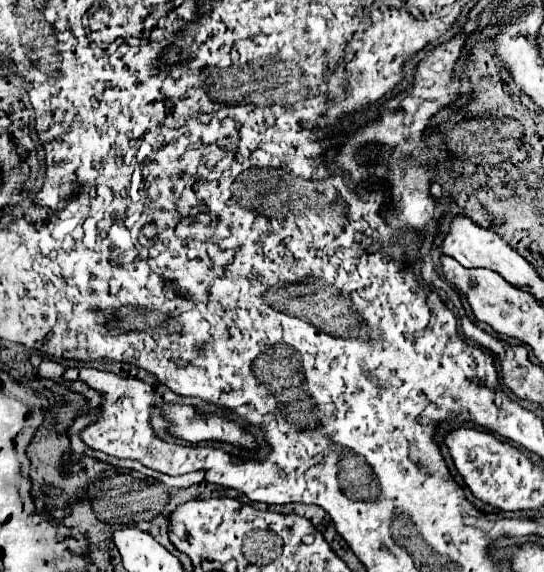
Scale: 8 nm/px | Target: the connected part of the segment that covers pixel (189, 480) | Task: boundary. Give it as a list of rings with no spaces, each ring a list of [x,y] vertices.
[[[188,473],[188,475],[180,475],[180,477],[170,477],[170,475],[162,475],[156,477],[156,481],[162,481],[170,487],[190,487],[190,485],[196,485],[204,479],[204,473]]]

